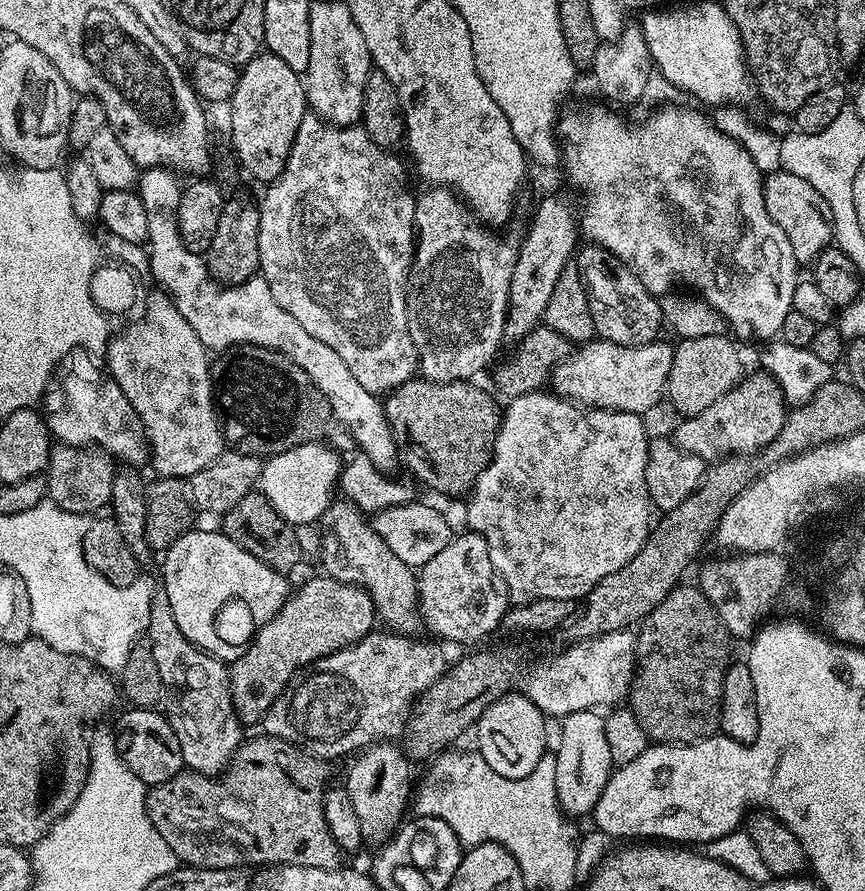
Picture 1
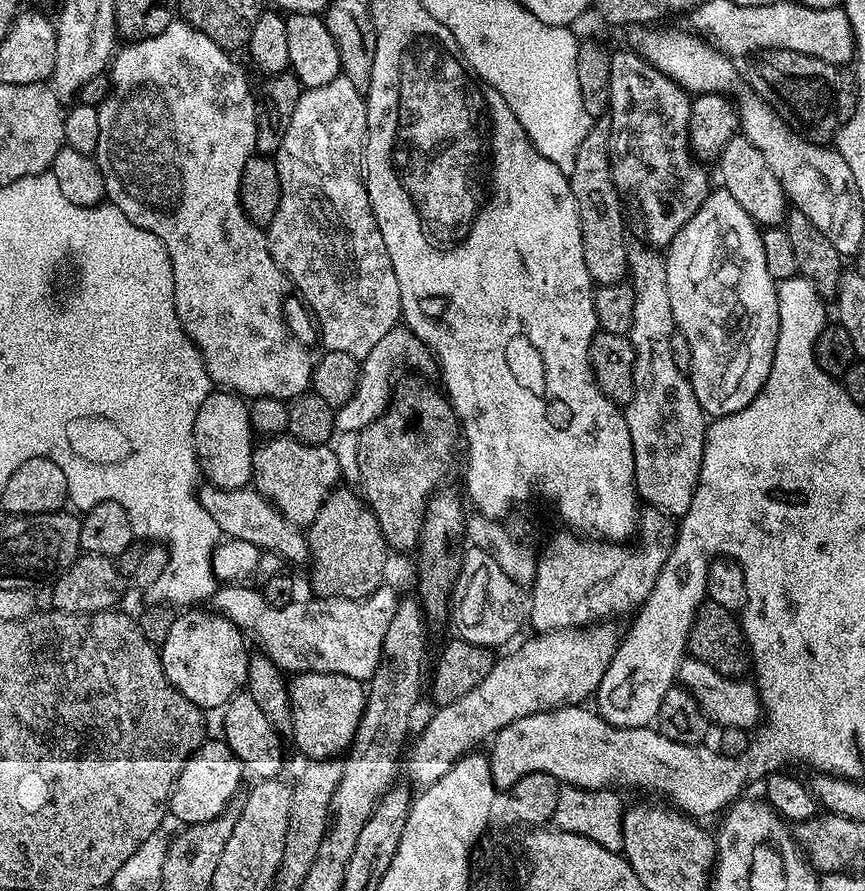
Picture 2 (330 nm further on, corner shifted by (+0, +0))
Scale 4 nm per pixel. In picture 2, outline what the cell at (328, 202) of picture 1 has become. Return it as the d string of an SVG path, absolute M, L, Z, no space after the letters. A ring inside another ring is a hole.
M340 75L334 82L326 82L326 86L309 88L301 91L298 98L298 106L290 118L290 126L286 126L286 134L282 138L282 146L274 154L276 169L278 170L278 182L280 183L280 201L278 212L266 226L268 233L268 249L274 258L274 262L284 271L285 277L304 295L308 308L320 319L320 336L324 339L324 348L329 352L345 352L357 358L363 358L390 334L390 330L401 323L400 315L400 291L398 290L398 278L394 275L394 266L390 262L390 254L386 254L386 242L382 242L382 234L378 230L378 222L372 213L372 206L368 191L364 185L364 144L368 140L368 106L365 93L360 92L349 82L346 77Z

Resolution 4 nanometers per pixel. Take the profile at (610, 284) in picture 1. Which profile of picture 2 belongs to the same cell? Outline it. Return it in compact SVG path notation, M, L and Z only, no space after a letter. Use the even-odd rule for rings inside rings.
M597 119L586 138L582 138L582 146L578 146L578 154L574 154L570 183L582 226L582 254L586 258L586 270L590 270L597 285L621 283L628 276L630 245L624 237L622 197L612 177L611 119Z

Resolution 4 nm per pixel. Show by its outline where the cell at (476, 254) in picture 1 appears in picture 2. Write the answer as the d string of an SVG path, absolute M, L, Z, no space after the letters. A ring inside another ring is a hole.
M397 326L370 350L370 354L363 357L359 365L360 377L356 379L356 389L342 407L335 409L336 432L360 433L363 428L370 426L384 411L387 410L390 401L393 399L394 377L392 378L392 368L400 368L405 364L408 370L415 370L420 374L428 374L434 368L434 360L423 342L417 338L407 326Z

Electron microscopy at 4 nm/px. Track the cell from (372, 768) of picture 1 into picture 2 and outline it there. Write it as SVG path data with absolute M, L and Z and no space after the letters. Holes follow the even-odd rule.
M302 672L291 677L288 700L290 705L292 704L292 736L296 739L298 747L305 748L309 752L312 760L336 758L351 749L352 740L356 737L360 719L364 714L366 701L366 688L361 681L346 674L333 672Z

